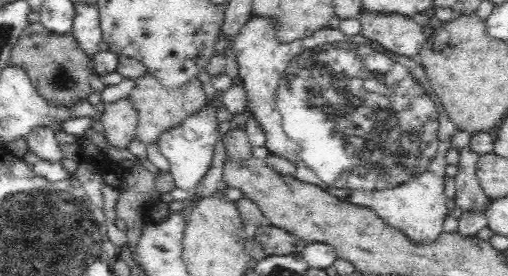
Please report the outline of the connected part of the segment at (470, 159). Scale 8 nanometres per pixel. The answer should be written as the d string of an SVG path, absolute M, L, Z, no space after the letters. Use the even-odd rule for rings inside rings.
M468 146L458 148L458 171L454 176L456 195L454 201L461 210L478 210L483 213L487 208L487 196L479 184L476 168L481 154L473 152Z

